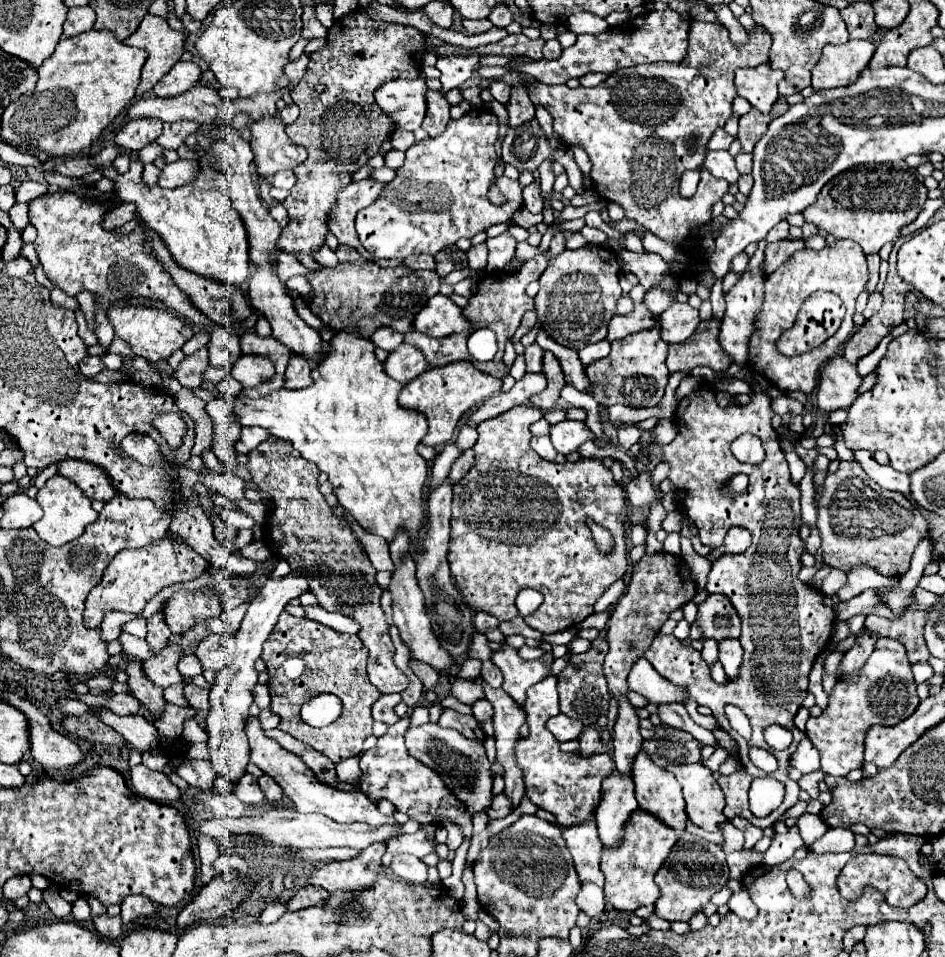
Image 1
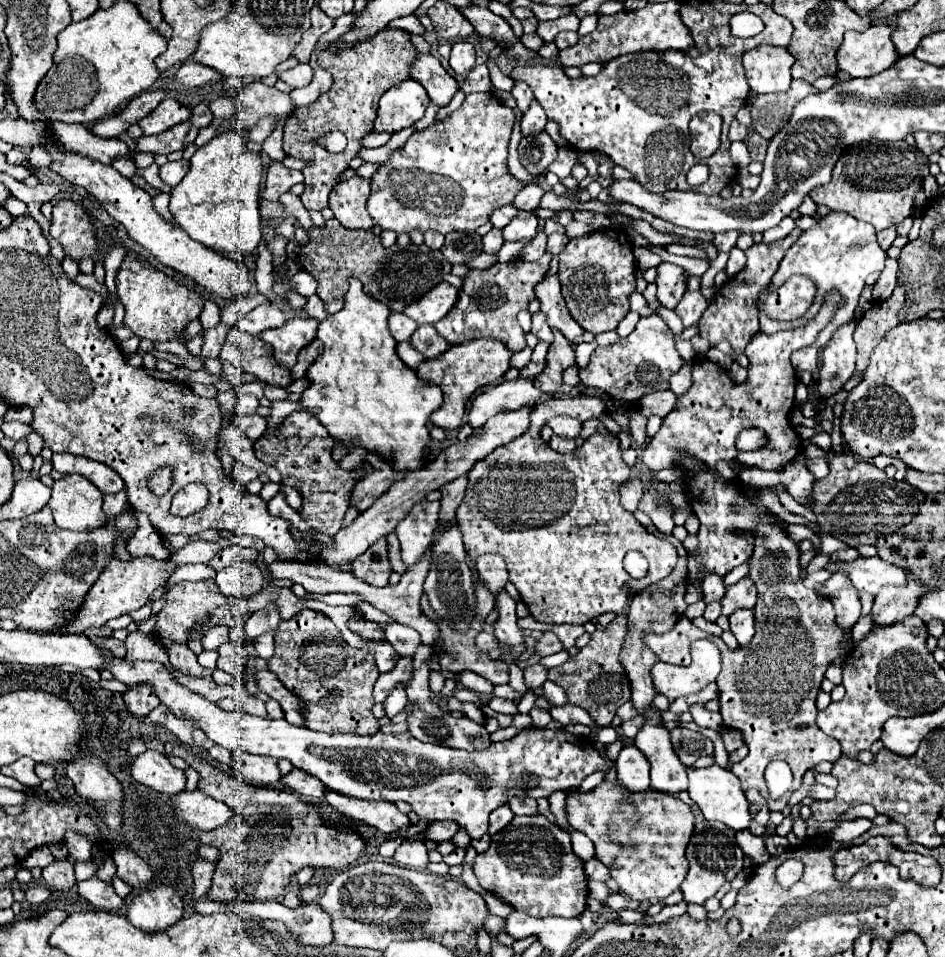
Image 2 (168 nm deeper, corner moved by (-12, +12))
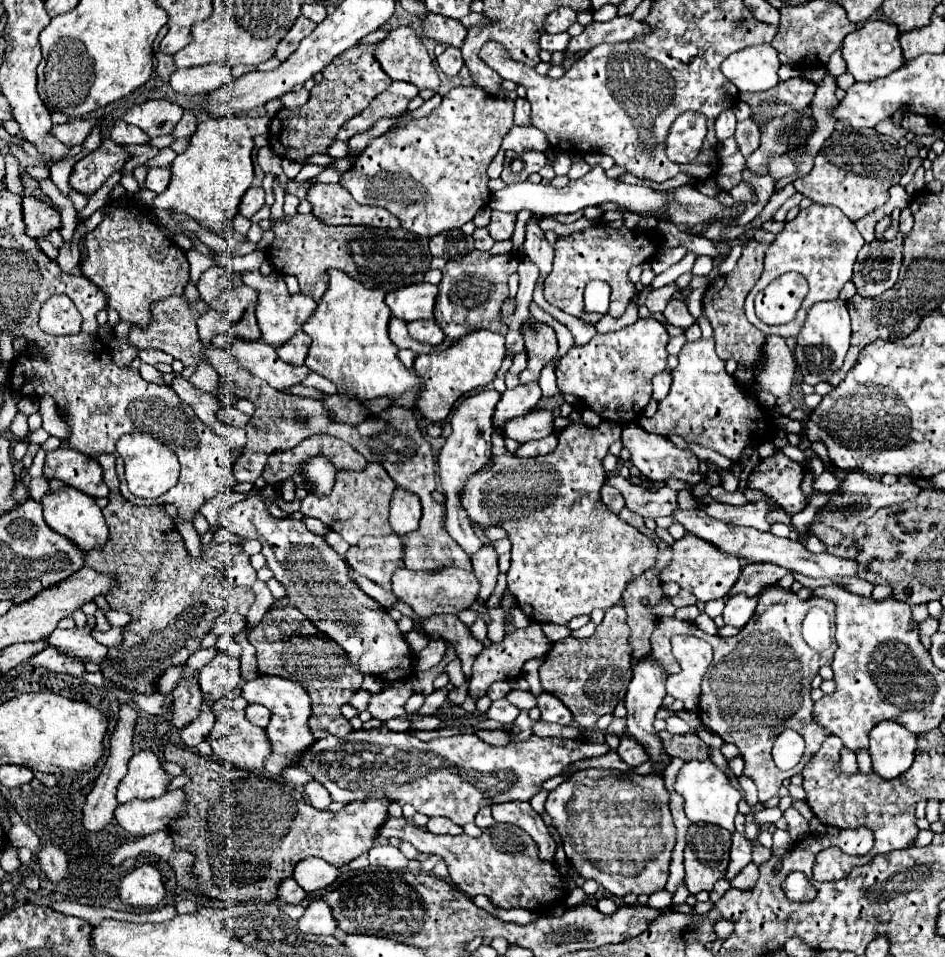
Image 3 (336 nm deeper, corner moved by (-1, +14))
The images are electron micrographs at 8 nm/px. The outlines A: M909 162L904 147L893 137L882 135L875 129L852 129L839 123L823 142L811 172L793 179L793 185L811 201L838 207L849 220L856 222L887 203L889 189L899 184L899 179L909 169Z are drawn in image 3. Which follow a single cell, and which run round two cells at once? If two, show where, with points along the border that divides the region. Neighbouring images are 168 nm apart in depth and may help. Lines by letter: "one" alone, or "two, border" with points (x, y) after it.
A: one

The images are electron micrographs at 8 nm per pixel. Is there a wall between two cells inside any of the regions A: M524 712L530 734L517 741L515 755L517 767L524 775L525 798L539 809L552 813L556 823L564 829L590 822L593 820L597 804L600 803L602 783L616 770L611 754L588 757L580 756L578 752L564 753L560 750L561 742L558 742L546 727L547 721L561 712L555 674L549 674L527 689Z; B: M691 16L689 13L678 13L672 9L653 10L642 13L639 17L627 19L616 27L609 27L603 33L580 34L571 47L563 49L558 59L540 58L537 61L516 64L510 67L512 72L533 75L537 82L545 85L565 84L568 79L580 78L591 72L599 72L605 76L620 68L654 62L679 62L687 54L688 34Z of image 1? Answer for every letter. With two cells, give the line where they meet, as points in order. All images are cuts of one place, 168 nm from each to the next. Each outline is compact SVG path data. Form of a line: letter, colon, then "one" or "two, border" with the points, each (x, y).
A: one
B: one

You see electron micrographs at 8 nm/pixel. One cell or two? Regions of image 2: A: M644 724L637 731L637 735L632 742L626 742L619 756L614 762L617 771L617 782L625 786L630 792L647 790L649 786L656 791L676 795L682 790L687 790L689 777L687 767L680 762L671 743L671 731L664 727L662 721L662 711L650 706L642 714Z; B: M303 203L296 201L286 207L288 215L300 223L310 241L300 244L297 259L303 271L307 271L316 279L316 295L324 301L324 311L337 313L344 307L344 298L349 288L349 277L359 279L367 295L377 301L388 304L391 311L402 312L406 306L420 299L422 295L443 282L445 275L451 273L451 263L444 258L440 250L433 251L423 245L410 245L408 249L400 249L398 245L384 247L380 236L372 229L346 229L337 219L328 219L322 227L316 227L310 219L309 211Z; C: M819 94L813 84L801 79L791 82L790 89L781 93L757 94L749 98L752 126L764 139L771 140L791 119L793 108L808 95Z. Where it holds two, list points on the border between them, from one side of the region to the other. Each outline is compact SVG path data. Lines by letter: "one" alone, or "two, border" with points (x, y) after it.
A: two, border (631, 743), (644, 755), (650, 765), (649, 777), (651, 785)
B: one
C: one

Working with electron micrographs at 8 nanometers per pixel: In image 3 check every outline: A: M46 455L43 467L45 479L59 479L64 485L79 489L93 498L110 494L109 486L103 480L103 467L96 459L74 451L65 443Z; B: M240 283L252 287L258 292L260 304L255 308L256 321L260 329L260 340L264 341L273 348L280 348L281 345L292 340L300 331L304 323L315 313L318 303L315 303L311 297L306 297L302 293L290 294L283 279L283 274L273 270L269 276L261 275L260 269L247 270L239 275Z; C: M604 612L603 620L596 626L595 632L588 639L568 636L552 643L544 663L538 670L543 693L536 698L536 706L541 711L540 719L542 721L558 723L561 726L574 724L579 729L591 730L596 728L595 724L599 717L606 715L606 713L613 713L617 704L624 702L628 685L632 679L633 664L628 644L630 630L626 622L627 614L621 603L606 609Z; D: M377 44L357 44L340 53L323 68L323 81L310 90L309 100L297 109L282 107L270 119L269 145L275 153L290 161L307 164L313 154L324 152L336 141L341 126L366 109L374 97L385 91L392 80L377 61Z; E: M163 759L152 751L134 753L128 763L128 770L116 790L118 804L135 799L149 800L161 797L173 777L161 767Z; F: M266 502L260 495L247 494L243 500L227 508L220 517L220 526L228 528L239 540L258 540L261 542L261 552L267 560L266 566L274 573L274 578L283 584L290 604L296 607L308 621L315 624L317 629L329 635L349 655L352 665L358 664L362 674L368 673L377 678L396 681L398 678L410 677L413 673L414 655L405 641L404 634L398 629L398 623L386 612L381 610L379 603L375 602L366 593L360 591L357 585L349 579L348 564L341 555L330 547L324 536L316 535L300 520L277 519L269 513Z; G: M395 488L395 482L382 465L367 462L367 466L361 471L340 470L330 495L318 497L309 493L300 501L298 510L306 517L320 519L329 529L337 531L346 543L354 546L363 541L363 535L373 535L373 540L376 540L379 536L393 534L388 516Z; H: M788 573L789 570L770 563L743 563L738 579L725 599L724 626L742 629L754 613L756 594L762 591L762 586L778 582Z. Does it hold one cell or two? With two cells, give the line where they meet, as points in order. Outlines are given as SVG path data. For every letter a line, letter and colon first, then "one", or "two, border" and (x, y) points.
A: one
B: one
C: two, border (543, 690), (546, 690), (562, 702), (572, 714), (573, 723)
D: one
E: one
F: one
G: one
H: two, border (755, 596), (738, 593), (728, 597)

